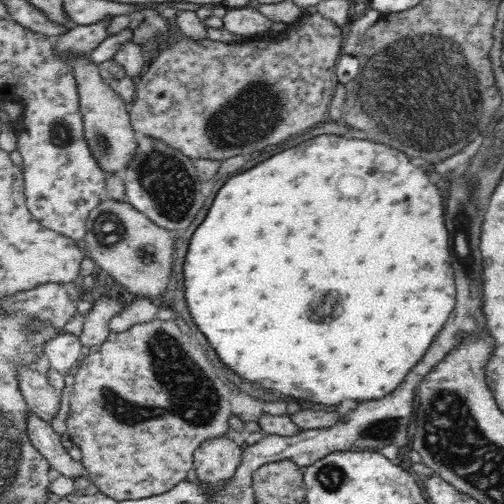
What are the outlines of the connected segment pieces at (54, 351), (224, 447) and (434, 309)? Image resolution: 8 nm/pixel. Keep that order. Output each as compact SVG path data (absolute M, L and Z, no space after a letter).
M68 333L52 335L42 343L43 353L50 360L51 366L65 376L79 364L81 347L78 337Z
M230 438L206 440L193 454L196 481L210 500L225 491L241 463L242 448Z
M322 134L318 138L312 138L312 140L306 140L294 148L288 148L260 164L256 164L254 168L238 174L238 176L232 176L218 192L216 192L216 198L212 200L212 206L208 208L208 214L206 218L202 220L202 224L192 232L190 236L190 242L188 242L188 250L186 250L186 256L184 256L184 302L186 302L186 308L192 316L192 322L196 324L198 332L204 334L206 340L212 350L218 354L220 362L224 362L224 366L228 370L232 370L238 378L242 378L244 382L252 382L252 384L258 384L260 387L264 387L267 390L274 390L274 392L280 392L282 396L290 396L288 390L296 388L296 390L304 390L304 392L294 392L294 401L298 402L312 402L312 404L322 404L322 406L338 406L344 400L374 400L376 398L382 398L386 396L390 390L394 390L394 386L398 386L404 376L408 374L408 370L420 360L420 356L426 352L428 344L432 342L434 334L438 332L438 328L442 328L442 324L446 322L446 316L450 314L452 306L454 306L454 278L452 278L452 266L450 266L450 254L448 254L448 234L444 230L444 224L442 224L442 208L440 208L440 194L436 190L434 184L430 184L428 188L428 178L424 176L424 172L416 166L412 166L404 154L400 154L398 150L392 150L392 148L386 148L382 144L374 144L374 142L368 142L368 140L346 140L346 138L340 138L340 136L328 136L328 134Z

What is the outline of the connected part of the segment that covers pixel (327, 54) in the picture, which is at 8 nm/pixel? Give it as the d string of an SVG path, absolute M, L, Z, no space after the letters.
M317 12L303 14L297 20L293 21L284 32L280 34L262 33L256 36L250 36L236 42L236 44L224 44L216 40L210 40L207 37L204 40L195 40L190 36L181 36L175 39L174 44L170 44L166 50L162 50L158 58L151 60L144 71L135 79L135 91L133 99L130 102L129 119L133 130L137 135L150 135L164 140L167 146L176 147L179 152L185 156L194 159L208 159L216 161L226 161L235 156L244 156L258 152L270 144L278 144L292 134L298 134L306 128L318 126L328 118L328 110L331 99L334 95L338 80L334 77L337 60L342 56L342 40L346 36L346 29L337 25L334 20L329 20Z

